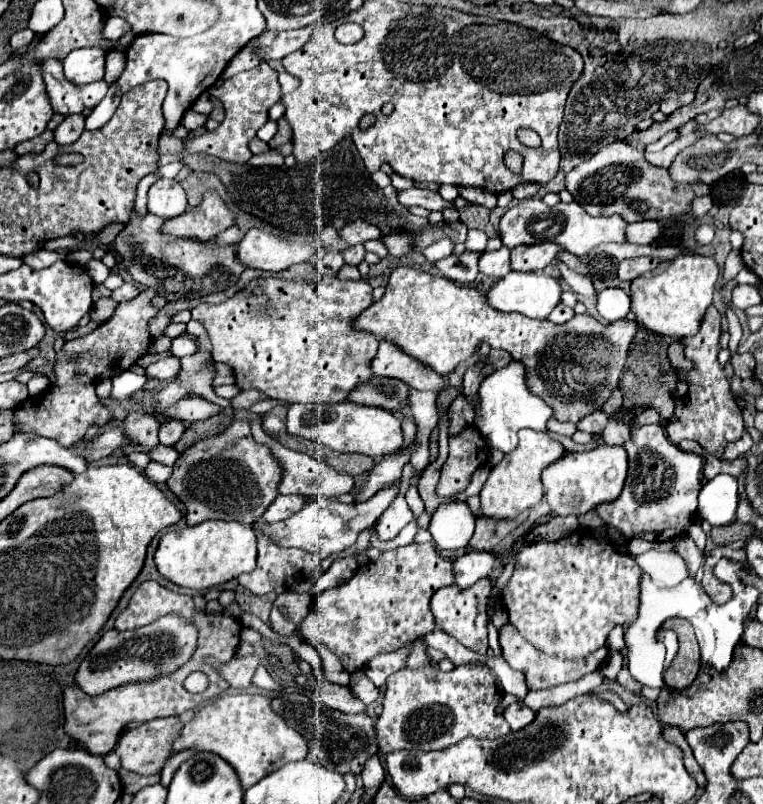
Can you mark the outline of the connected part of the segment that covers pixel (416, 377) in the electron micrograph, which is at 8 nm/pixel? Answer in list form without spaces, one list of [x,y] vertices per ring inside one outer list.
[[[379,343],[379,351],[375,359],[369,363],[369,369],[377,377],[393,377],[407,381],[413,389],[423,391],[435,391],[441,393],[447,387],[447,379],[439,377],[437,373],[431,373],[429,369],[423,369],[417,361],[411,361],[405,353],[399,353],[395,345]]]

